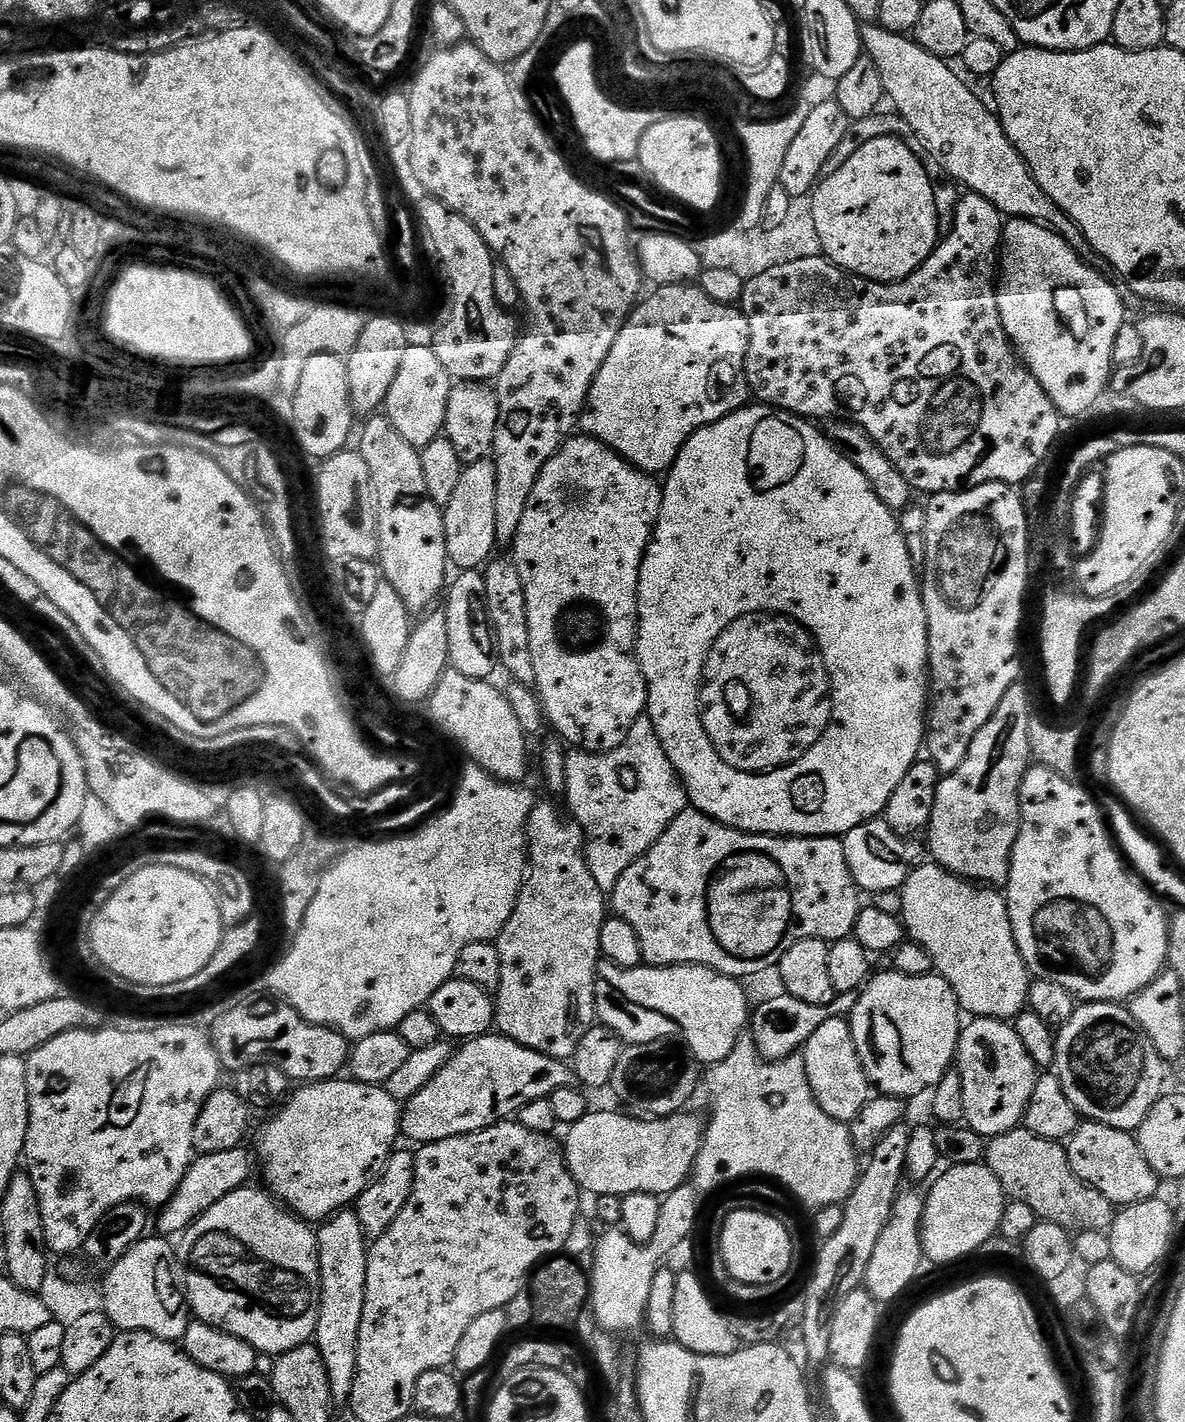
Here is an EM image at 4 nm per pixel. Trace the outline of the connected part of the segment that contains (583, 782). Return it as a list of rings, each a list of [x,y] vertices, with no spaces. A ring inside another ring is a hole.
[[[645,714],[639,716],[622,746],[613,752],[583,752],[573,749],[566,754],[567,786],[564,798],[568,800],[568,810],[573,820],[584,832],[587,866],[594,876],[599,888],[610,894],[622,878],[622,874],[633,862],[644,853],[649,852],[662,838],[662,834],[689,807],[688,793],[680,775],[674,770],[670,758],[666,758],[666,750],[662,750],[662,742],[658,742],[658,730],[654,730],[654,722]]]

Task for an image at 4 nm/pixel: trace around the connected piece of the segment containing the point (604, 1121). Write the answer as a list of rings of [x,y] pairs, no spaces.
[[[681,1110],[675,1116],[637,1118],[635,1115],[623,1116],[620,1112],[589,1111],[588,1115],[567,1129],[568,1140],[563,1141],[568,1169],[581,1193],[588,1195],[589,1192],[589,1197],[592,1198],[597,1196],[623,1198],[630,1194],[654,1194],[663,1198],[683,1186],[689,1181],[696,1167],[706,1127],[703,1119],[700,1121],[690,1113],[691,1111]]]

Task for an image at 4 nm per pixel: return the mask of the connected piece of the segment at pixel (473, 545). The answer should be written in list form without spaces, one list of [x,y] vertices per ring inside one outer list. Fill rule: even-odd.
[[[483,459],[467,465],[458,478],[458,487],[453,497],[444,507],[444,533],[446,550],[451,567],[456,570],[480,570],[497,551],[496,531],[494,530],[494,497],[496,485],[496,465],[491,459]]]

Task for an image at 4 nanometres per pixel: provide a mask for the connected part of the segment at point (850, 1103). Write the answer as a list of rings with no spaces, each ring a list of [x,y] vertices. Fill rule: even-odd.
[[[829,1015],[810,1034],[810,1038],[804,1044],[802,1055],[806,1062],[806,1078],[818,1106],[830,1118],[838,1122],[851,1125],[854,1118],[858,1118],[862,1106],[870,1099],[870,1085],[868,1075],[862,1066],[862,1058],[858,1058],[858,1046],[854,1046],[854,1034],[851,1023],[840,1016]]]

